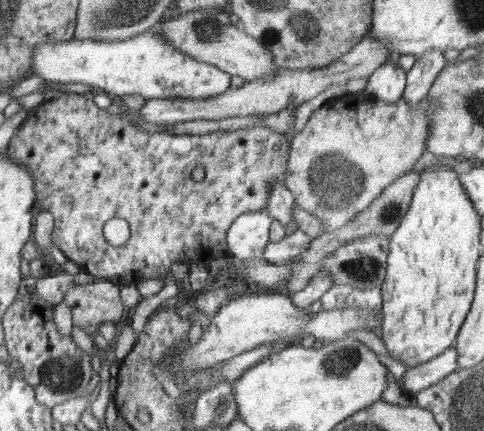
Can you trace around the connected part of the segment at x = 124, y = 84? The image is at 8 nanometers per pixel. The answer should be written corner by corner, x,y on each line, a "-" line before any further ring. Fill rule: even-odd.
155,29
133,36
133,39
123,41
97,41
91,39
73,39
57,43
45,43
38,46
33,53
32,72
47,82
60,84
81,83
100,88
112,96
140,95
146,101
151,99
173,100
207,100
223,95
231,87
231,75
222,71
222,67
209,62
196,60
189,54
184,54
165,40

